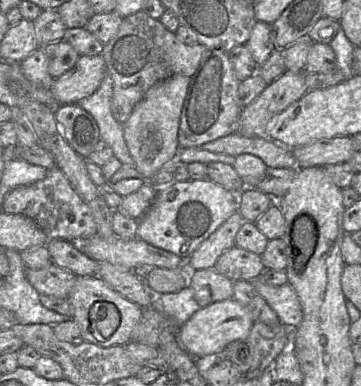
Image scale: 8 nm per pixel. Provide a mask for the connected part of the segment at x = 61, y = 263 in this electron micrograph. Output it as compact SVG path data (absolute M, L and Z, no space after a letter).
M49 239L46 247L57 266L76 276L97 276L99 262L89 258L72 242L62 239Z

